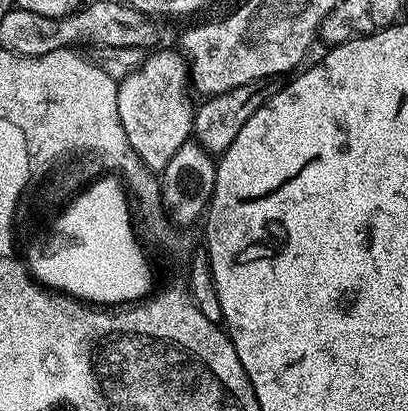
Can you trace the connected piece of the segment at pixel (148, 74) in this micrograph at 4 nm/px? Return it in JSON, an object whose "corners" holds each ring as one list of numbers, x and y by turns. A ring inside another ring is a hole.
{"corners":[[155,49,144,60,144,64,140,64,140,68,136,68,136,72,129,74,125,85,122,86,119,102,120,121,124,126,124,131,128,136,128,142,133,153,138,154,140,159,153,172,165,170,168,160,172,160,172,156,176,156,176,152,185,142,191,141,194,134,196,111,196,102,190,99,190,90,192,94,192,73,187,59,177,49,175,49,176,51,162,49]]}

